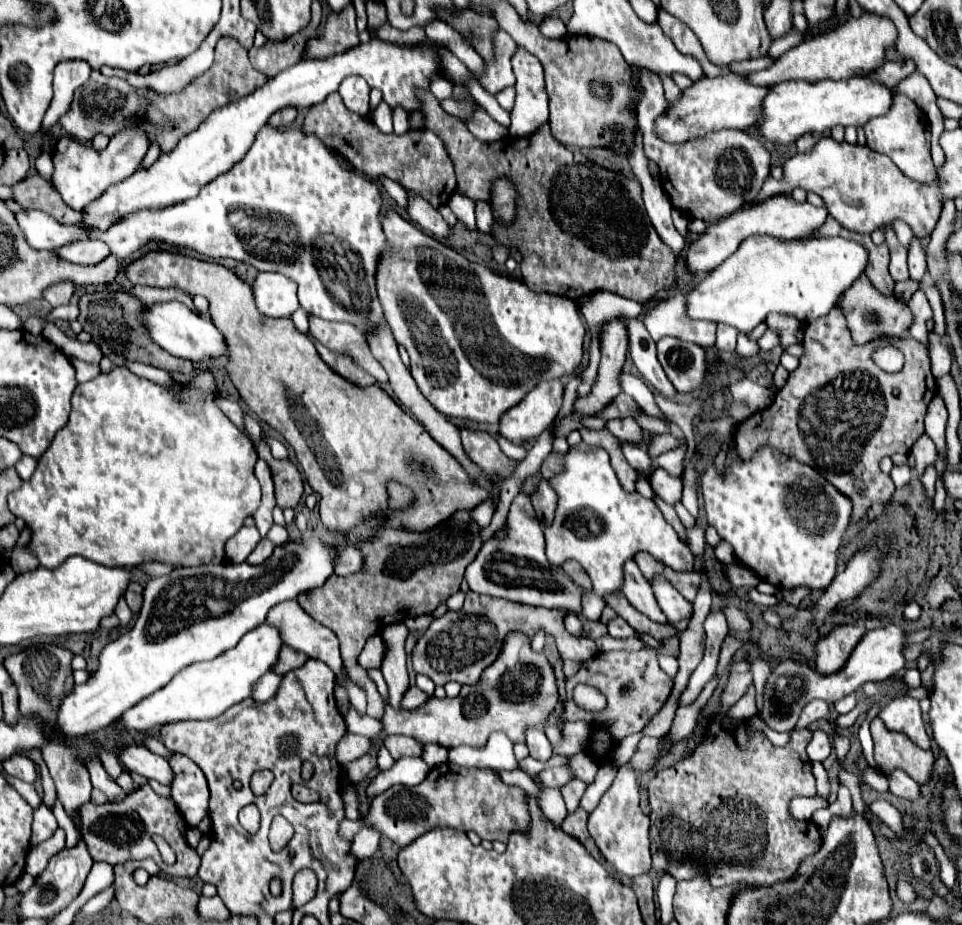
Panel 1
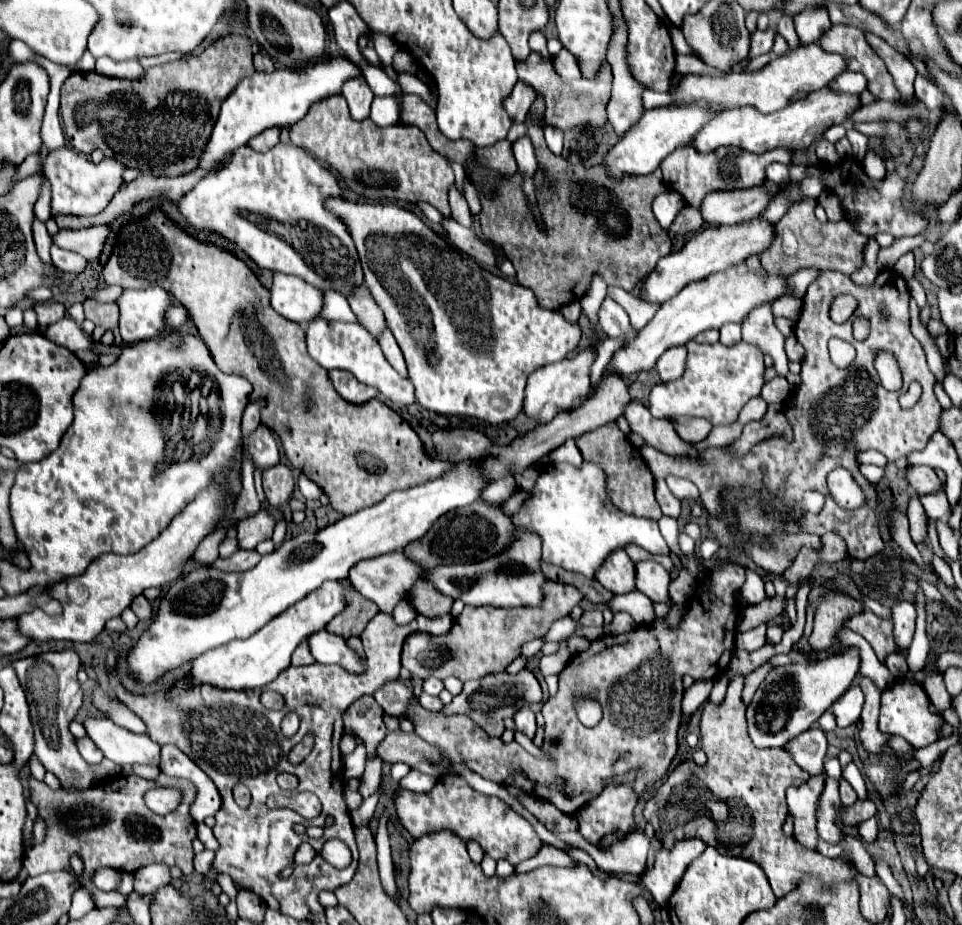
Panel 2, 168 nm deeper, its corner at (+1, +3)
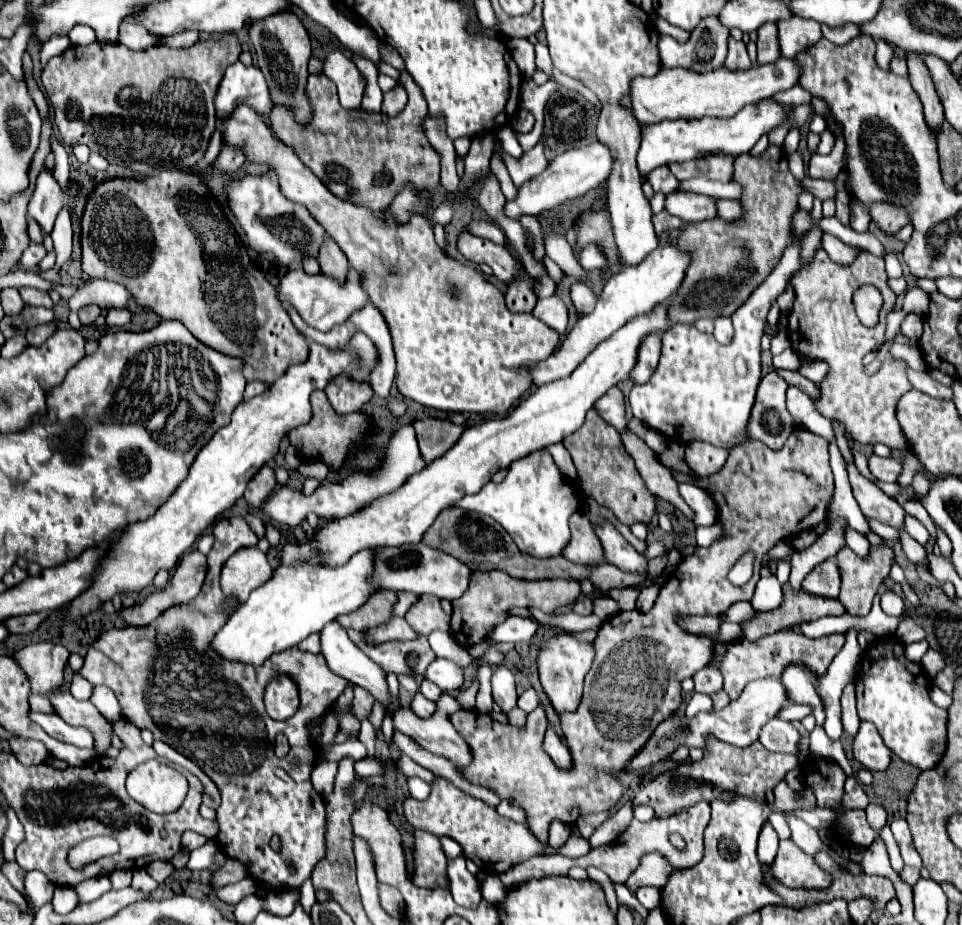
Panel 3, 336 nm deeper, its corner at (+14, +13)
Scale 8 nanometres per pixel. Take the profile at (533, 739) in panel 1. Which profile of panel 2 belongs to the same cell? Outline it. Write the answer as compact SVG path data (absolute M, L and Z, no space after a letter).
M521 708L517 714L515 714L515 726L519 732L527 734L531 740L535 738L535 730L537 730L537 722L535 722L535 714L529 710L529 708Z

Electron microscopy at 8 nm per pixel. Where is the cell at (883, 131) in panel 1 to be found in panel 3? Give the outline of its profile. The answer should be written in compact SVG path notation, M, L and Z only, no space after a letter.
M878 42L878 50L876 50L876 62L880 64L880 68L888 70L888 64L890 64L890 58L892 58L892 46L886 44L886 42Z

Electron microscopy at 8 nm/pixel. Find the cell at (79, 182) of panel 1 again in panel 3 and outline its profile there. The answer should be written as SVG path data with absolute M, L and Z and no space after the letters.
M42 170L36 178L36 192L28 202L28 216L34 218L44 234L50 234L54 228L54 220L64 206L64 202L72 204L74 196L78 194L78 186L70 182L68 192L62 192L58 182L48 170Z

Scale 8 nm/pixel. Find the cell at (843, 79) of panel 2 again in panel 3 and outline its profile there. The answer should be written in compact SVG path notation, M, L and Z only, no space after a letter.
M794 86L794 88L790 88L790 90L784 90L784 92L778 92L774 98L770 98L770 100L776 100L778 104L788 104L788 106L800 106L800 104L808 104L810 100L812 100L812 96L804 90L804 88L800 88L800 86Z

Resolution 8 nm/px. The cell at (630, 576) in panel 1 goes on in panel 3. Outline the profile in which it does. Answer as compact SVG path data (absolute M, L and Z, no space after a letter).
M582 510L570 516L570 532L572 532L570 542L564 548L564 556L570 562L590 566L590 564L600 564L604 560L602 546L592 530L590 520Z

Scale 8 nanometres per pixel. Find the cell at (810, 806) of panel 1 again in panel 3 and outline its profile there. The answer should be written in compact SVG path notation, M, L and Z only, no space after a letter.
M770 822L764 824L758 838L758 862L760 866L770 866L778 852L778 834Z

